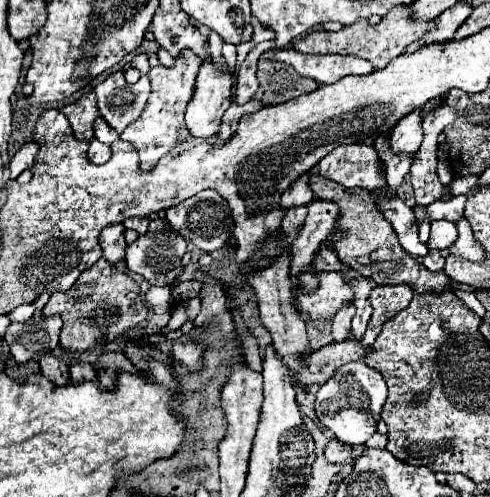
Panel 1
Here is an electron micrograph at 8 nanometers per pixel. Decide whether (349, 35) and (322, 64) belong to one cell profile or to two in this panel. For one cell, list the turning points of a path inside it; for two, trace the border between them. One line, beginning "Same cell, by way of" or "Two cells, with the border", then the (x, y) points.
Two cells, with the border (293, 48), (299, 51), (299, 53), (304, 54), (339, 54), (366, 59), (370, 61), (370, 64), (373, 64), (376, 70)

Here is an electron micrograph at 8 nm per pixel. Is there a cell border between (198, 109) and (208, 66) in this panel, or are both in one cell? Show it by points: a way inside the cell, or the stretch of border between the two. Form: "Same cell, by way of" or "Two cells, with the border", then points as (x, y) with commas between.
Same cell, by way of (205, 88)

